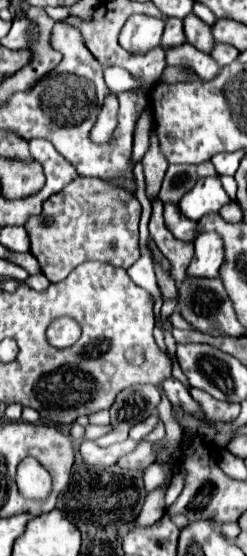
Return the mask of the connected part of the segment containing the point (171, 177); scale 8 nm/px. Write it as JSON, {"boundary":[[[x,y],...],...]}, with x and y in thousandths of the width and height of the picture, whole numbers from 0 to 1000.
{"boundary":[[[826,291],[802,299],[761,299],[761,295],[688,299],[672,306],[656,342],[640,353],[656,363],[721,363],[745,353],[745,345],[761,345],[777,331],[794,331],[802,320],[858,317],[858,313],[874,313],[874,306],[850,291]]]}

